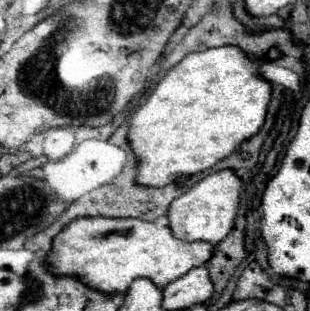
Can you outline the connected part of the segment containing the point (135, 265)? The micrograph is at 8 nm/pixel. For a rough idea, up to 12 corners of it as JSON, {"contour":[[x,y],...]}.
{"contour":[[78,218],[52,244],[54,274],[106,294],[158,288],[212,258],[138,218]]}

